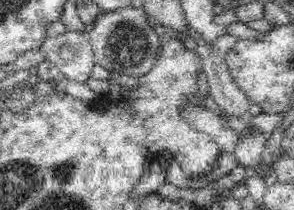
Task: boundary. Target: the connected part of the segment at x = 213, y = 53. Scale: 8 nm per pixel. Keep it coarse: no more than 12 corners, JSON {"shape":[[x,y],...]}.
{"shape":[[188,26],[197,42],[209,95],[234,117],[251,103],[234,83],[224,56]]}

